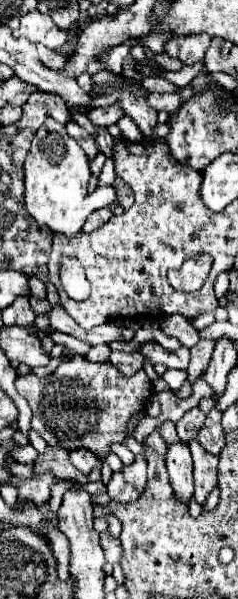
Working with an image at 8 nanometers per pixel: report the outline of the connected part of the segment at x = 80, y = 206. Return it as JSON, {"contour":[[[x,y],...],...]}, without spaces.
{"contour":[[[48,118],[36,132],[32,140],[32,148],[24,162],[24,202],[28,212],[36,218],[38,224],[46,224],[52,232],[60,232],[66,236],[74,236],[82,230],[84,220],[100,208],[106,208],[114,198],[112,186],[104,186],[98,190],[88,190],[90,180],[90,160],[78,142],[68,136],[64,124]]]}

